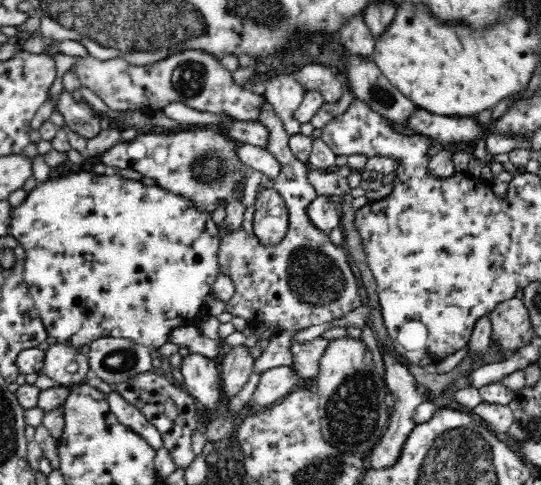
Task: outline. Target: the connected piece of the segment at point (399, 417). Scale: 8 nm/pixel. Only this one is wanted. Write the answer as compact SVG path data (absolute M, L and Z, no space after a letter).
M384 347L379 348L379 351L382 355L383 364L385 365L384 377L388 392L395 395L396 400L386 432L368 454L372 469L385 469L385 467L393 467L393 464L397 463L397 459L401 457L405 439L409 437L409 434L413 431L413 427L416 425L415 420L413 420L415 409L425 400L423 394L416 388L417 381L411 376L411 372L409 372L407 366L396 359L395 353Z

